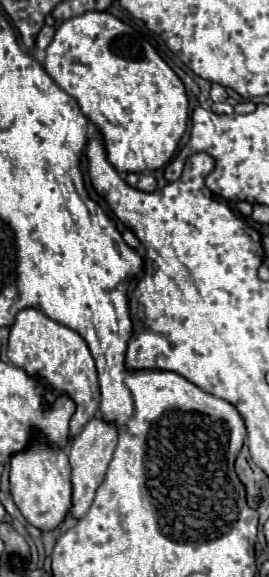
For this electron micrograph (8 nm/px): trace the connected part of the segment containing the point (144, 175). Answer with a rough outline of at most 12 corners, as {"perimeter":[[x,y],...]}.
{"perimeter":[[149,172],[123,174],[129,186],[153,192],[157,180]]}

